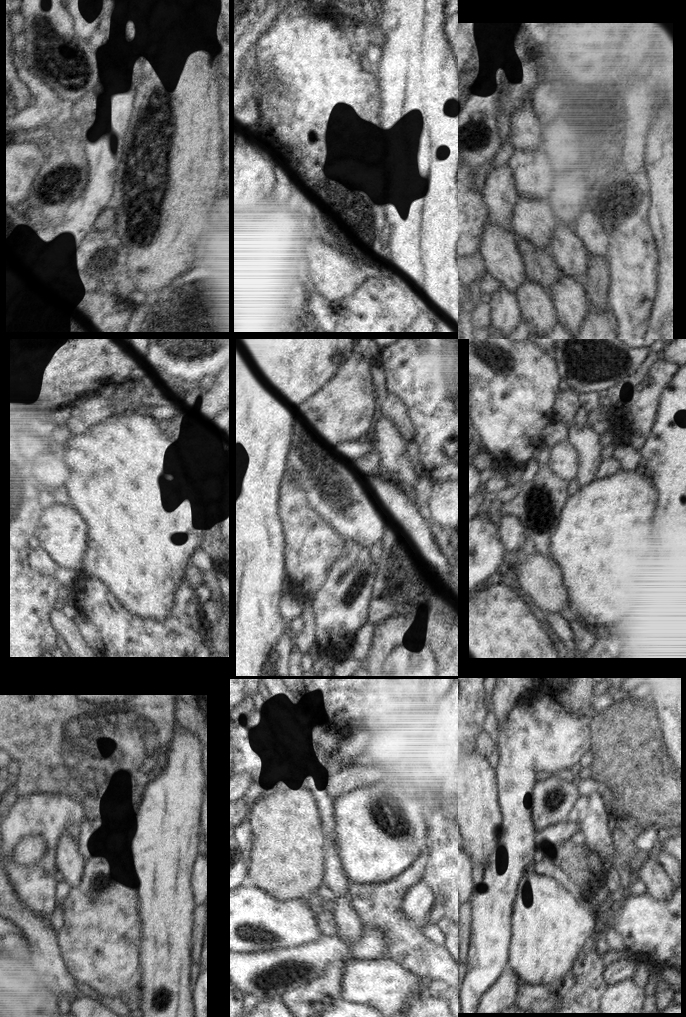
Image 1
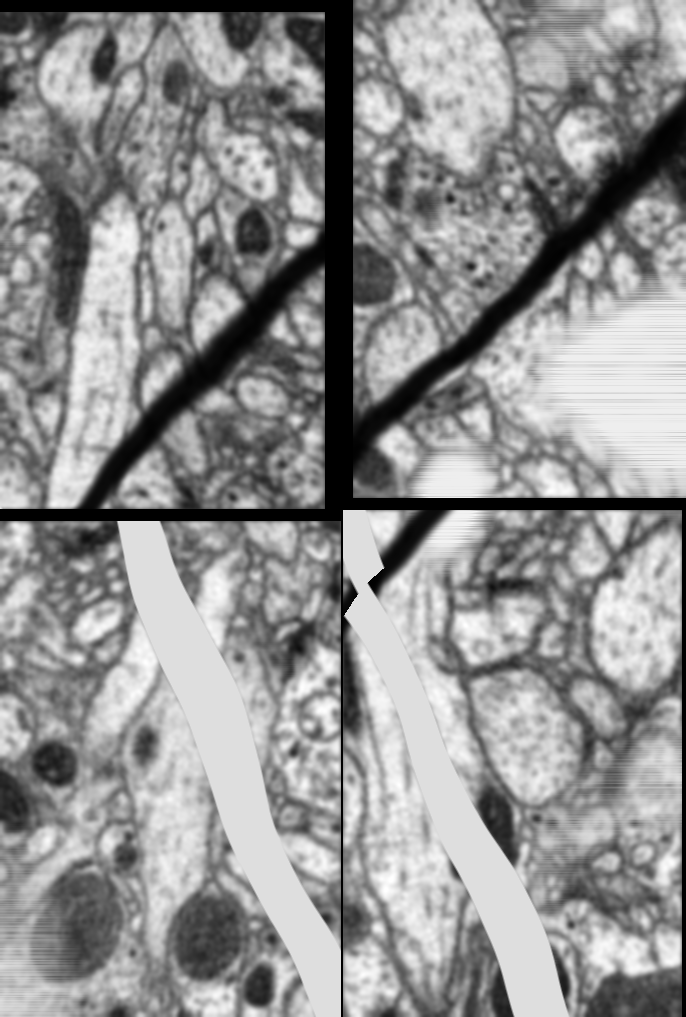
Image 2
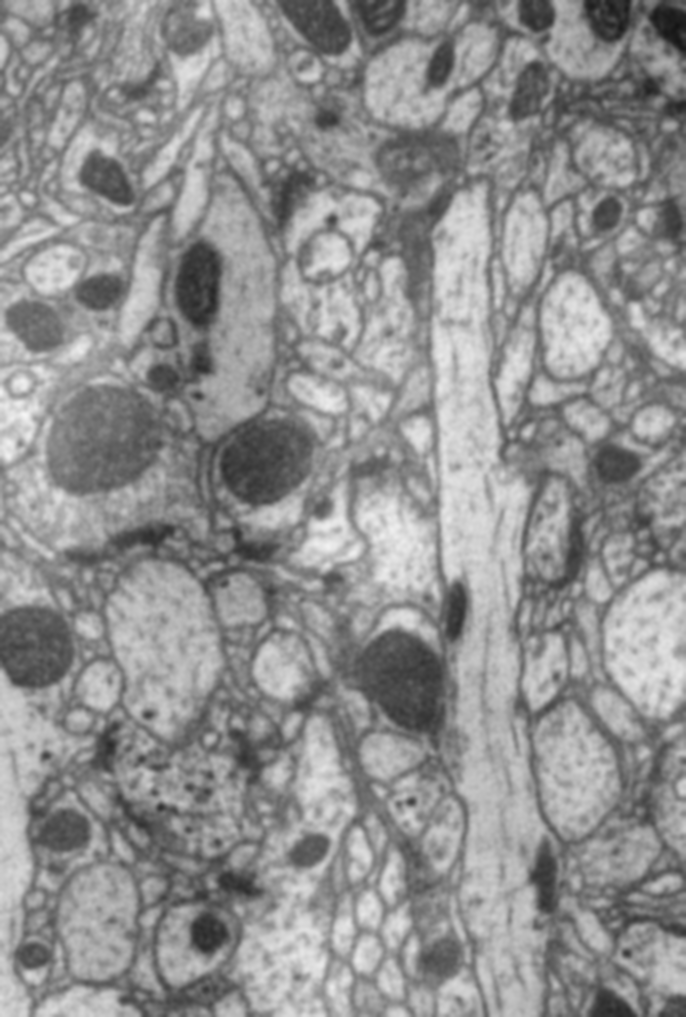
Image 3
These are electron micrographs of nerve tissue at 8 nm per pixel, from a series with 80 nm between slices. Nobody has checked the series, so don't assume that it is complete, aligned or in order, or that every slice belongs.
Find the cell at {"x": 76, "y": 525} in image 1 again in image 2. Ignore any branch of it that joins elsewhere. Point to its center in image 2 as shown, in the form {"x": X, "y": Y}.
{"x": 378, "y": 105}

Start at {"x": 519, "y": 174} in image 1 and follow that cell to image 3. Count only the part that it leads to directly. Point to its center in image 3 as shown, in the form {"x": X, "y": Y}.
{"x": 369, "y": 910}

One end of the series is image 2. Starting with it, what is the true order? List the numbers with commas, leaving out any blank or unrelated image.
2, 3, 1

